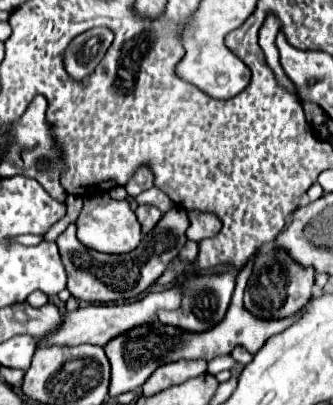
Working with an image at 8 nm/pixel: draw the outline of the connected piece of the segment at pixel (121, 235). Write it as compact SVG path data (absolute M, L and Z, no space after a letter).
M108 194L84 198L84 208L76 220L76 226L78 226L78 240L86 248L106 252L106 254L132 252L142 240L140 224L136 220L136 214L130 208L130 202L128 200L112 200Z

